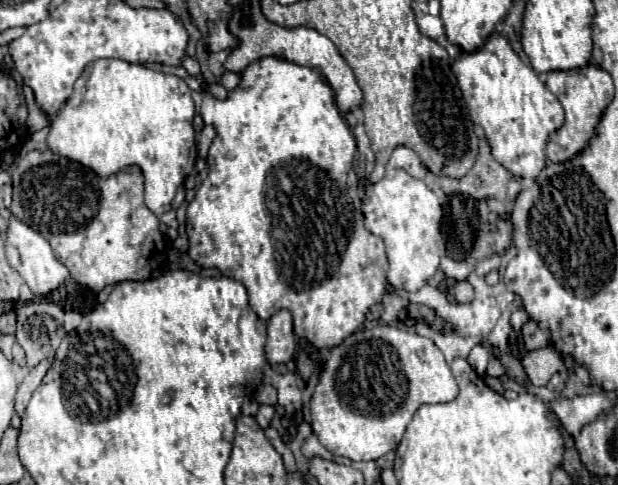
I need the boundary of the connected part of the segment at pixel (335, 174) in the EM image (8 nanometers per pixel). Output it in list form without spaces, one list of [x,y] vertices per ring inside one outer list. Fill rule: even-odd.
[[[265,58],[257,60],[257,64],[251,64],[239,80],[239,86],[229,92],[227,100],[219,100],[217,104],[217,122],[221,122],[217,130],[217,138],[213,140],[207,156],[209,164],[209,176],[201,182],[195,200],[187,208],[187,236],[189,239],[188,254],[199,266],[209,268],[211,256],[217,248],[221,248],[227,256],[229,268],[225,268],[225,274],[231,274],[235,280],[239,280],[249,294],[249,306],[255,310],[255,314],[261,320],[269,320],[279,310],[289,310],[293,316],[293,328],[299,338],[307,338],[315,348],[335,348],[341,344],[347,336],[353,332],[359,332],[365,322],[365,314],[375,302],[381,302],[383,294],[387,292],[387,256],[385,246],[379,236],[373,236],[363,226],[363,212],[361,212],[361,198],[359,198],[359,186],[357,176],[353,170],[353,158],[355,158],[355,136],[349,132],[347,122],[341,118],[341,112],[335,104],[335,96],[331,86],[323,80],[323,76],[311,68],[297,66],[293,62],[281,60],[281,58]]]

